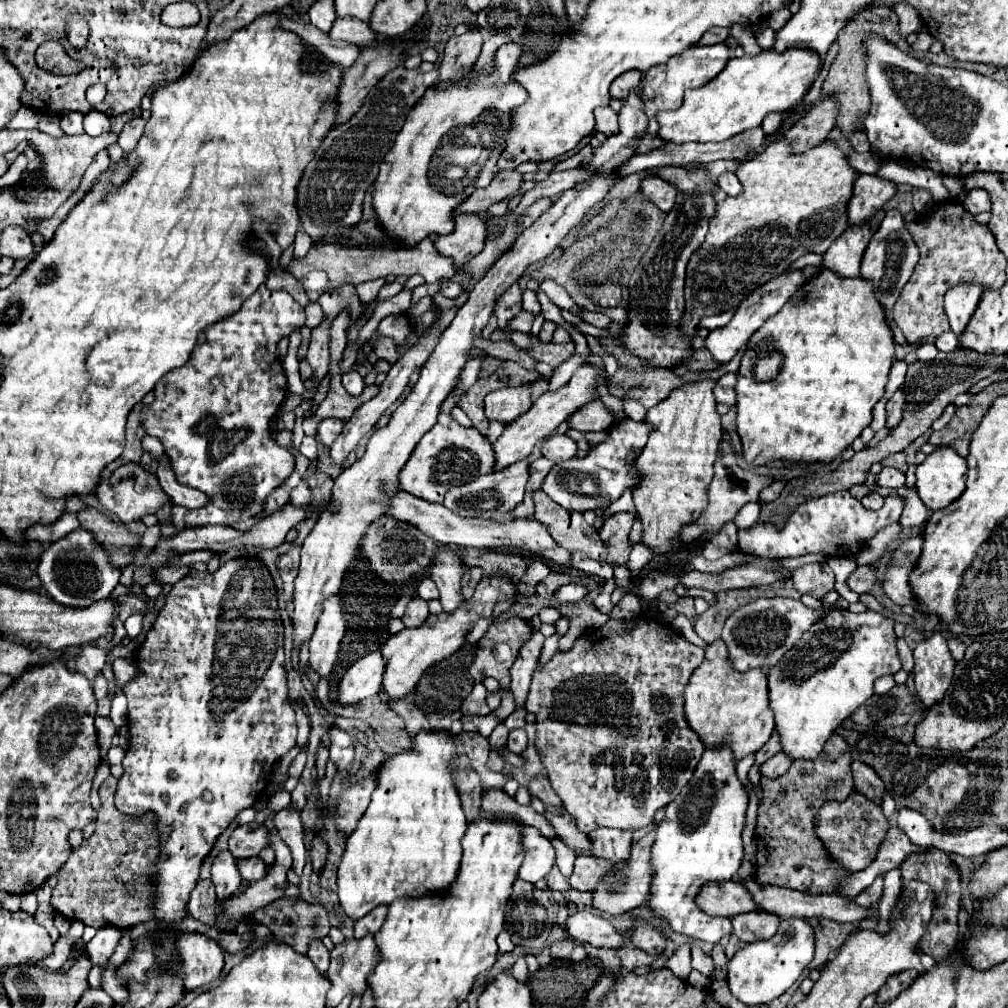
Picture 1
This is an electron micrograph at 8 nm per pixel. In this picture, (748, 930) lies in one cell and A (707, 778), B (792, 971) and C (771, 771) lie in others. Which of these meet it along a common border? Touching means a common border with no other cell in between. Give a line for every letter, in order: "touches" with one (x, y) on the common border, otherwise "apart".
A: touches (731, 925)
B: touches (767, 938)
C: apart

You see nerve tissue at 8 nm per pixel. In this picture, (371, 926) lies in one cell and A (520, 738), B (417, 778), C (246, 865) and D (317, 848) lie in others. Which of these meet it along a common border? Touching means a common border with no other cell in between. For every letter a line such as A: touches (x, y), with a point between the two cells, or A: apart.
A: apart
B: touches (371, 910)
C: apart
D: apart

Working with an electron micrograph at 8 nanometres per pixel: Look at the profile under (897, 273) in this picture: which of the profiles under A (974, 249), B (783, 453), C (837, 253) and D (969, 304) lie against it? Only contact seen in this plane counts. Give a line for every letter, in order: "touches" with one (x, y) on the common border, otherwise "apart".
A: touches (914, 267)
B: touches (874, 293)
C: touches (863, 254)
D: apart

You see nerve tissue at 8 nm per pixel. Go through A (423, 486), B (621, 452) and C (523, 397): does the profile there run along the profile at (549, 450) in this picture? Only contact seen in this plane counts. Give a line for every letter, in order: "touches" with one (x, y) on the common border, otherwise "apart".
A: apart
B: touches (565, 460)
C: apart

